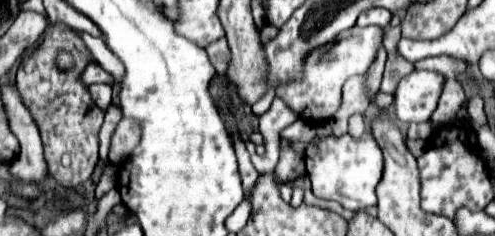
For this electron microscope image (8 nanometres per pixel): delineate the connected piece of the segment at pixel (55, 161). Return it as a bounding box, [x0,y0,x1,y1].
[17,23,105,187]

